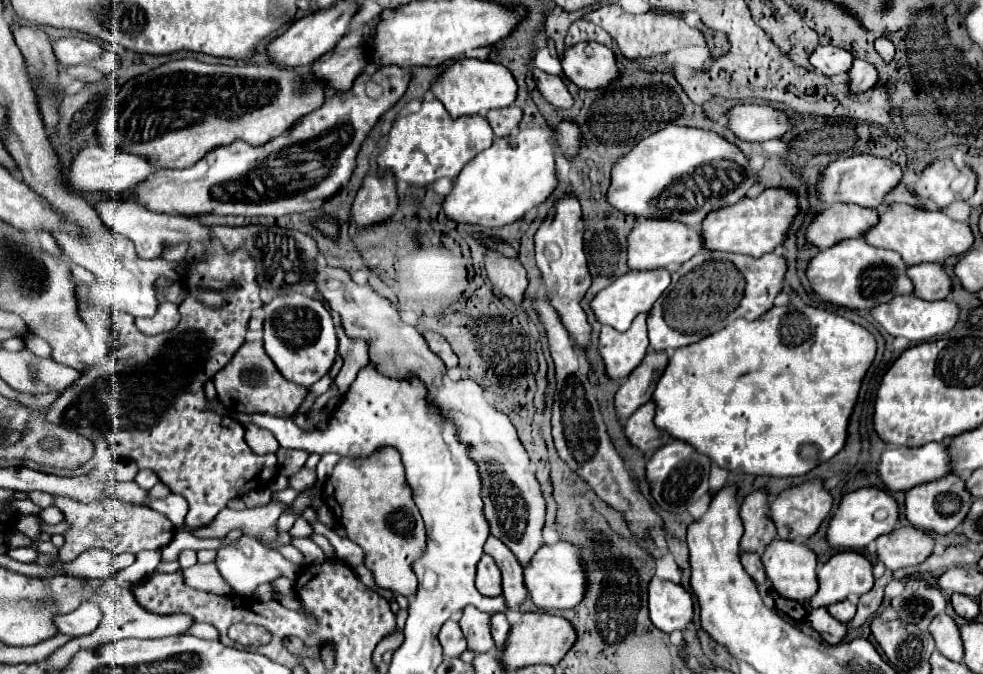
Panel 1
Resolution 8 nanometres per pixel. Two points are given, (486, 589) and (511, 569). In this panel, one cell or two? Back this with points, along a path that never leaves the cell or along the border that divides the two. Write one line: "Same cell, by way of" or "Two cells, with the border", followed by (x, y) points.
Two cells, with the border (485, 554), (490, 555), (500, 568), (502, 596)

